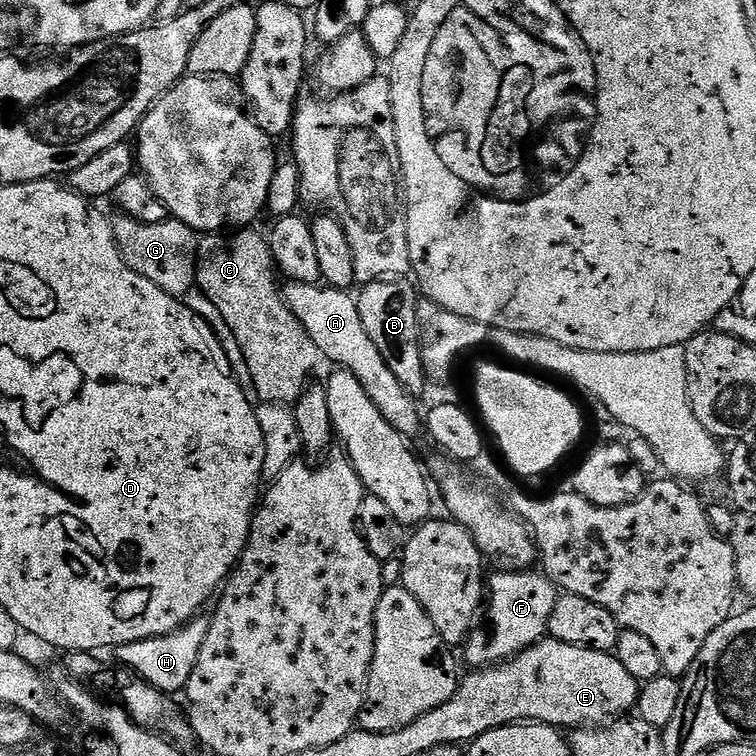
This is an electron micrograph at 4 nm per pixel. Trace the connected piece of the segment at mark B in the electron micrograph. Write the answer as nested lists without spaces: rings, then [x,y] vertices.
[[[385,278],[372,284],[363,285],[356,296],[358,314],[362,318],[362,326],[366,326],[366,334],[378,346],[382,358],[386,358],[386,366],[390,366],[390,374],[402,382],[406,391],[419,394],[426,385],[424,374],[424,350],[422,347],[422,329],[418,318],[418,292],[407,279]]]

